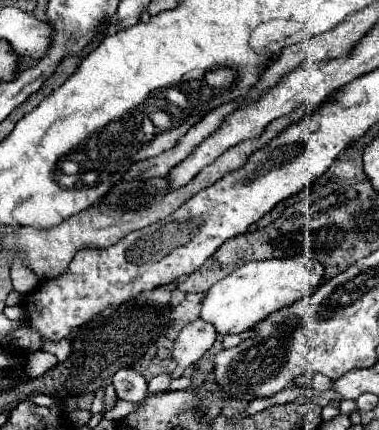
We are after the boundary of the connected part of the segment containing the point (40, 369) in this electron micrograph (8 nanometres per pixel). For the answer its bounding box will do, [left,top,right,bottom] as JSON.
[25,351,57,377]

